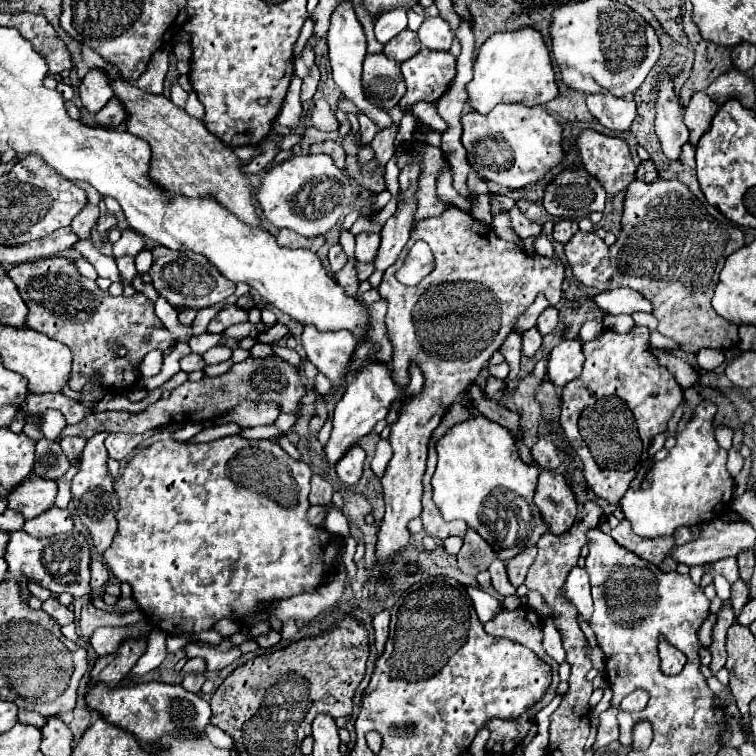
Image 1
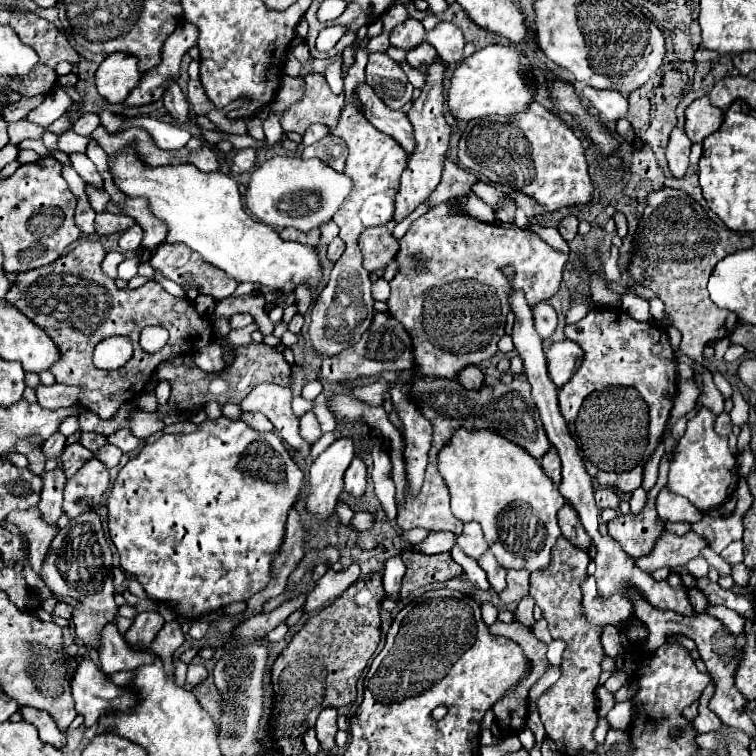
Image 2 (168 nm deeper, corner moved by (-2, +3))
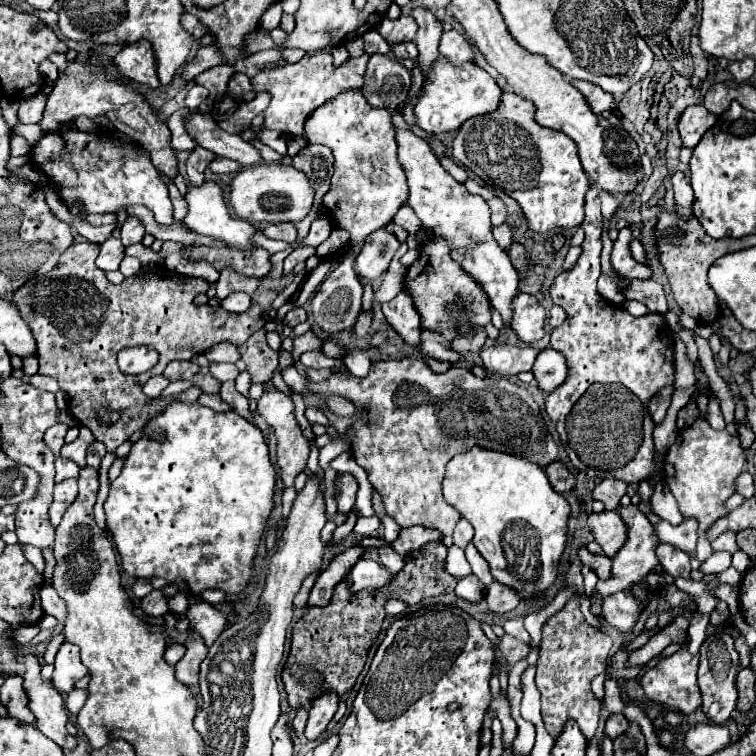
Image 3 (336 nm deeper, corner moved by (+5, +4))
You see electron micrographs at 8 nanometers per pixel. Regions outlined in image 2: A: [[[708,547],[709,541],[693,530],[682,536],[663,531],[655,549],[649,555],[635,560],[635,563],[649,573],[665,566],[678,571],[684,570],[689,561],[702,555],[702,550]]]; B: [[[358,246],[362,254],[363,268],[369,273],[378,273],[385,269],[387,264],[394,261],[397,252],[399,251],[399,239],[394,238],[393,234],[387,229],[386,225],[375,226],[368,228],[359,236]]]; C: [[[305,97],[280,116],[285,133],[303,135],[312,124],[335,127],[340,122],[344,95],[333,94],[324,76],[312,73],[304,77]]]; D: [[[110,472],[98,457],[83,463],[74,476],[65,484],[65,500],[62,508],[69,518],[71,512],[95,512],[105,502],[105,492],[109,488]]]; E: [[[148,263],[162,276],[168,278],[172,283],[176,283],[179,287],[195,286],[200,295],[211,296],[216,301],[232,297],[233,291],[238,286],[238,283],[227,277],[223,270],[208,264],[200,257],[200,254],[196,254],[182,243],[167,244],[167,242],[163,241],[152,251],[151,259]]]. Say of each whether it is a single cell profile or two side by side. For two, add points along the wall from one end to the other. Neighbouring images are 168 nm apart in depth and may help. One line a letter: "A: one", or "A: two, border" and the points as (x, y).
A: one
B: one
C: one
D: one
E: one

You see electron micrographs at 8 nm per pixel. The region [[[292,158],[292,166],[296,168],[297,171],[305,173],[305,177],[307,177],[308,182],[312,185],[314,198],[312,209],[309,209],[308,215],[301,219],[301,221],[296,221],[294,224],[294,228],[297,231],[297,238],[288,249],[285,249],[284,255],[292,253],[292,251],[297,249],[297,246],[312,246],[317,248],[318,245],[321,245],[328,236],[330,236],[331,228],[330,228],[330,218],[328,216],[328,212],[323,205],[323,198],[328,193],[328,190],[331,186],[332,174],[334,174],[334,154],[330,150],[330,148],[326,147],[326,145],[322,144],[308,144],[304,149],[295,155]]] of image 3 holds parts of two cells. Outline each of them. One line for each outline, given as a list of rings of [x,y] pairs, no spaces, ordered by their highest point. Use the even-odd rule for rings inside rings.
[[[308,144],[304,149],[292,158],[292,166],[297,171],[305,173],[308,182],[312,185],[314,198],[312,209],[309,209],[308,215],[296,221],[294,228],[297,231],[297,238],[288,249],[285,249],[284,255],[292,253],[297,246],[302,246],[303,240],[308,236],[311,229],[311,223],[319,220],[320,217],[328,215],[323,205],[323,198],[328,193],[331,186],[332,174],[334,174],[334,154],[330,148],[322,144]]]
[[[325,215],[311,223],[311,229],[308,236],[303,240],[302,246],[317,248],[318,245],[326,241],[331,233],[330,222],[329,216]]]

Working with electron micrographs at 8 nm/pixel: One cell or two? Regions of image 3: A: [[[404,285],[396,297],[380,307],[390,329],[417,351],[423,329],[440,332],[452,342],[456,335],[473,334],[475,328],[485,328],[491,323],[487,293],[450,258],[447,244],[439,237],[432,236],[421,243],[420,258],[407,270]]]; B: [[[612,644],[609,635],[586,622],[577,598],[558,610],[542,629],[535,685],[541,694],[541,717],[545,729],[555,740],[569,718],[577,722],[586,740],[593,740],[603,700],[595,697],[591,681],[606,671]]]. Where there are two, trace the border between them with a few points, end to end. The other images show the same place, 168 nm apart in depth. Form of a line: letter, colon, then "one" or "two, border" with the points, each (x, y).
A: two, border (404, 288), (411, 294), (413, 305), (420, 318), (422, 330)
B: one

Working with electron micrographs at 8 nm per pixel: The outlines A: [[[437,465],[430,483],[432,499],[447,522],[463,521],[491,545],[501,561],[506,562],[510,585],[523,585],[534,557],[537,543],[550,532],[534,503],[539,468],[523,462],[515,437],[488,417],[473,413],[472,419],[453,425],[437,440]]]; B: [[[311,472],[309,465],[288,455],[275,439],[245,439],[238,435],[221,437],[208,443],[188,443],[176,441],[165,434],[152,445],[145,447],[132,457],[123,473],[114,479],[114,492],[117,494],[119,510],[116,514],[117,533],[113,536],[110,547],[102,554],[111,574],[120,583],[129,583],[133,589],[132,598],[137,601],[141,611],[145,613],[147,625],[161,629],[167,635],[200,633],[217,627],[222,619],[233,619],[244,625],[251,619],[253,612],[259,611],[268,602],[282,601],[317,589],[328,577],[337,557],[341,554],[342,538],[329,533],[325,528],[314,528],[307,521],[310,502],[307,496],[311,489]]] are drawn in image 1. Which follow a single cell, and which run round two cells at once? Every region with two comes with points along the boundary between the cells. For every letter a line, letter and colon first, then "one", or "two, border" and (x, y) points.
A: two, border (536, 546), (526, 548), (506, 562)
B: one

